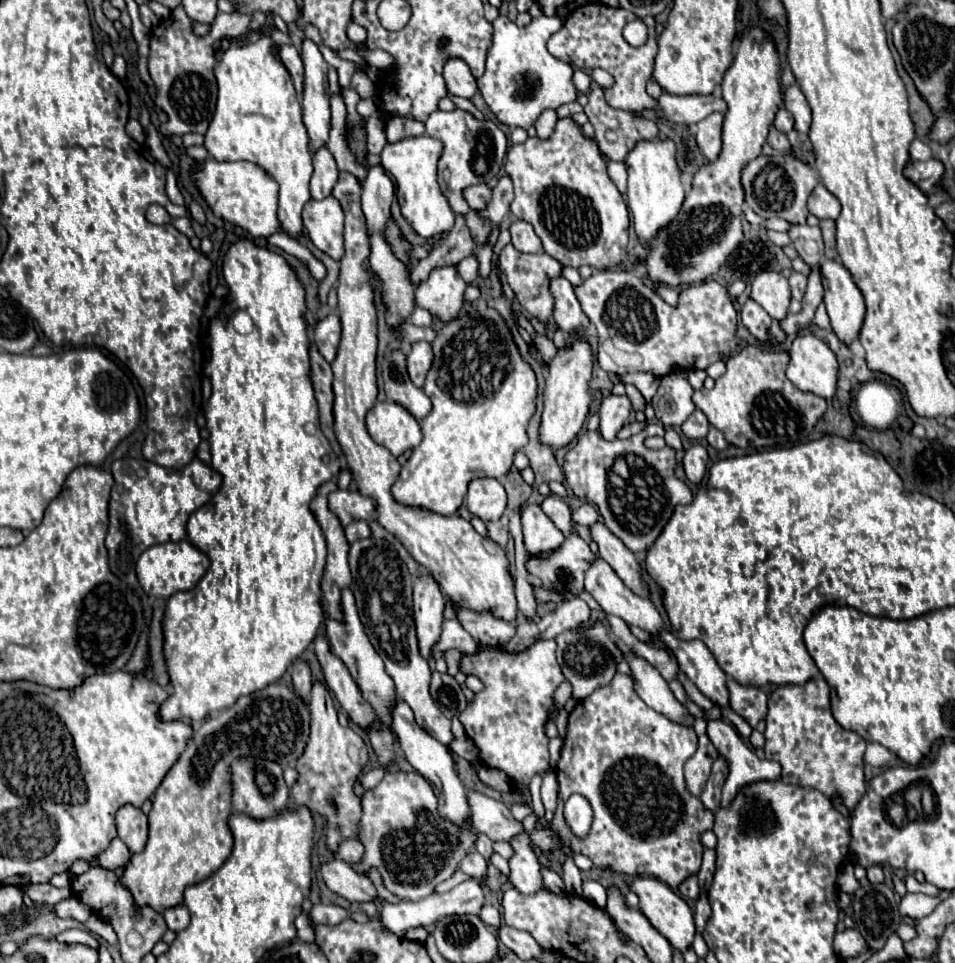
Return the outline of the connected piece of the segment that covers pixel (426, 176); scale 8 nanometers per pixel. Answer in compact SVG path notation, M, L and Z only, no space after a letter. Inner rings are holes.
M428 135L402 139L398 143L388 143L382 151L382 167L396 181L396 199L402 209L402 217L410 227L424 239L432 239L444 231L452 229L454 215L436 183L436 163L440 159L440 141Z

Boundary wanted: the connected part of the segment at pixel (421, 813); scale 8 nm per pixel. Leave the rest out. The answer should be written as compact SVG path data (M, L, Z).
M388 771L384 779L370 791L362 795L362 817L358 821L358 839L364 845L364 855L358 863L352 863L352 869L360 875L368 875L370 869L376 869L382 877L382 883L388 891L396 893L400 899L418 901L430 893L442 881L446 881L456 869L458 863L474 849L476 833L474 831L456 831L450 823L444 823L436 811L438 799L432 791L432 785L420 773L406 771Z

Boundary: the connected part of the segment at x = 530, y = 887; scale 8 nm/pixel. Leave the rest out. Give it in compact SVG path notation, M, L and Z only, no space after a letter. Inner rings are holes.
M528 815L522 821L524 833L512 837L510 845L514 849L514 855L510 857L510 881L512 885L524 893L536 893L542 889L542 875L540 875L540 863L536 859L536 853L532 851L528 833L536 827L536 815Z

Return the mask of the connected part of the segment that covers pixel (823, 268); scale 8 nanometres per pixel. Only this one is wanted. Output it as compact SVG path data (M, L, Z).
M824 259L820 263L820 279L824 285L824 303L832 329L840 341L850 345L854 339L858 339L864 321L864 297L850 271L840 261Z

